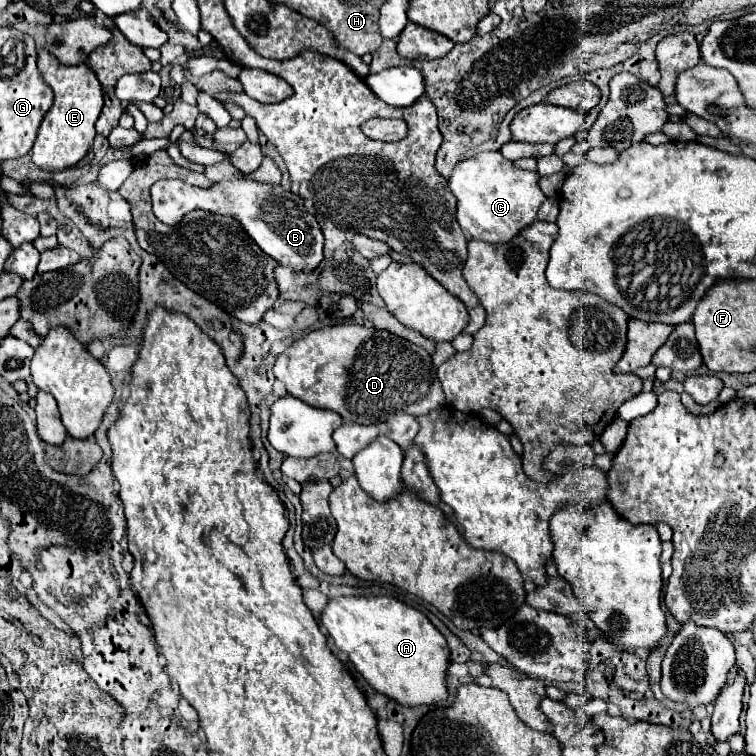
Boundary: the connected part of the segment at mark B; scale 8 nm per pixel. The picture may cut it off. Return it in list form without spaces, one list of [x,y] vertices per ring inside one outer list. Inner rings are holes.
[[[247,178],[241,180],[229,180],[229,182],[217,182],[213,188],[201,190],[197,186],[191,186],[183,180],[159,180],[151,186],[151,198],[153,198],[153,212],[155,216],[163,222],[163,224],[177,224],[187,212],[191,210],[205,210],[205,212],[213,212],[213,214],[227,214],[227,216],[235,216],[245,232],[259,244],[259,248],[273,256],[281,266],[289,266],[295,272],[313,272],[321,262],[323,262],[323,232],[319,228],[319,222],[315,220],[315,216],[307,210],[305,200],[289,190],[283,190],[281,186],[269,186],[269,184],[259,184]]]

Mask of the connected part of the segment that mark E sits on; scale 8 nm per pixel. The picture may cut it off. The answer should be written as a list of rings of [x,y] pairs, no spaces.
[[[39,50],[37,66],[43,80],[51,86],[55,94],[55,102],[39,126],[39,134],[31,150],[31,158],[33,158],[33,164],[41,170],[61,172],[61,170],[73,168],[93,146],[93,138],[97,134],[95,122],[103,108],[101,84],[95,78],[95,74],[87,68],[87,64],[63,66],[57,62],[53,54],[45,50]]]

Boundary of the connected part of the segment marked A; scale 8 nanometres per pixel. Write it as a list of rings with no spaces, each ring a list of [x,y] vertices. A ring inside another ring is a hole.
[[[337,596],[327,602],[319,620],[329,632],[335,648],[353,662],[355,670],[377,692],[393,698],[403,706],[433,704],[447,698],[445,672],[449,664],[449,648],[443,634],[419,610],[399,602],[393,596]]]

